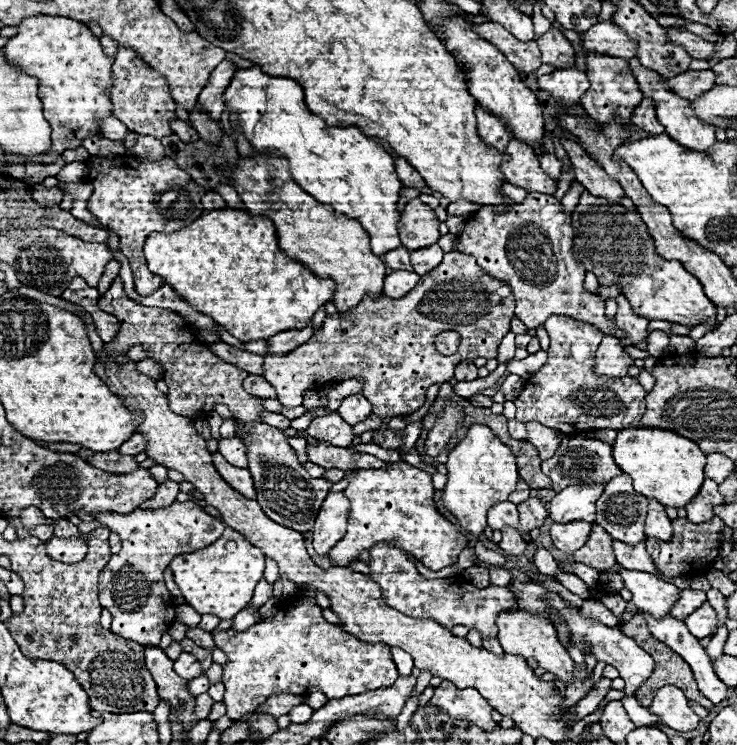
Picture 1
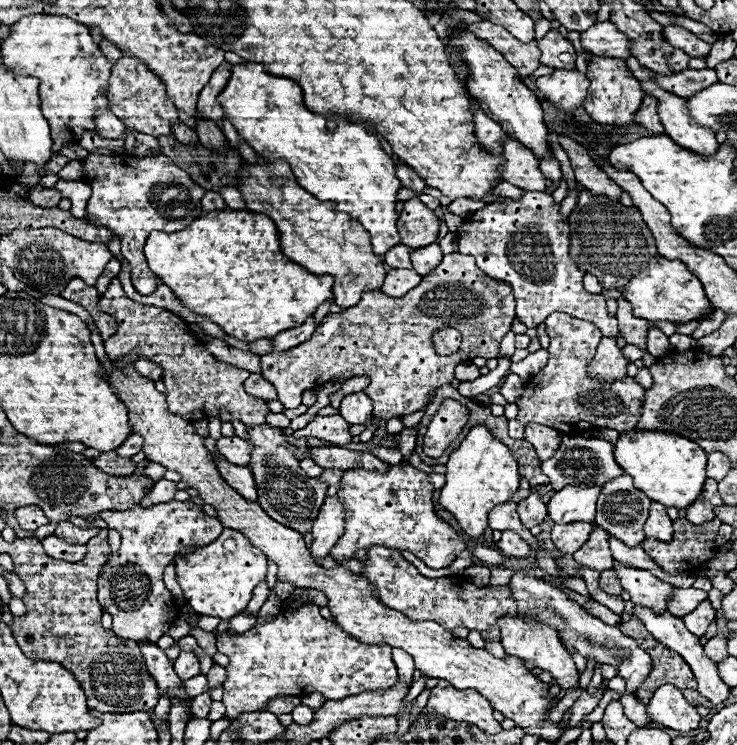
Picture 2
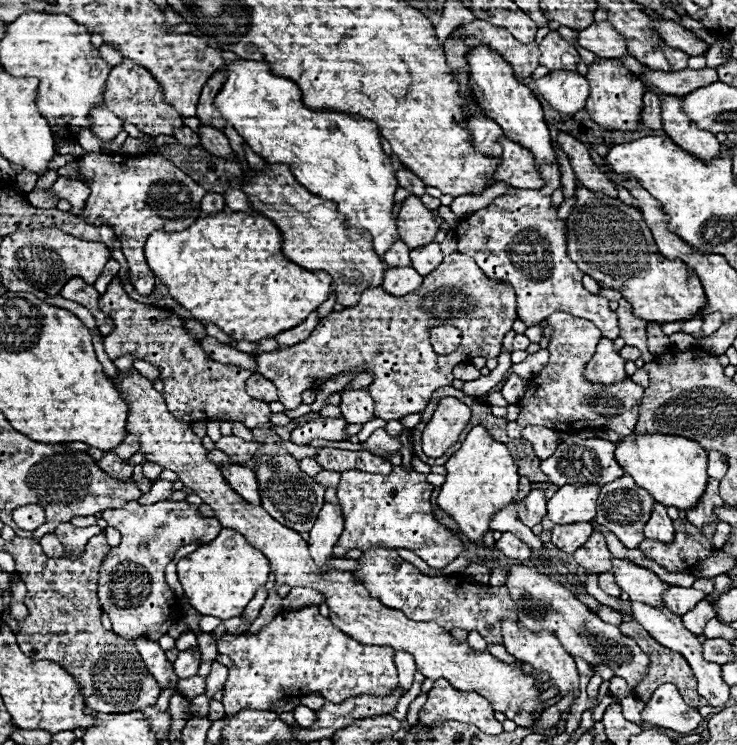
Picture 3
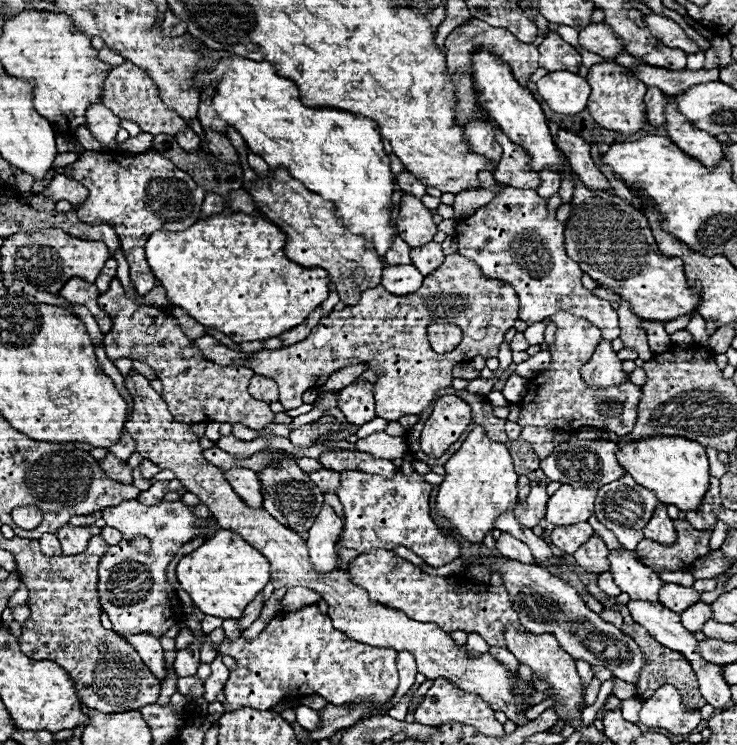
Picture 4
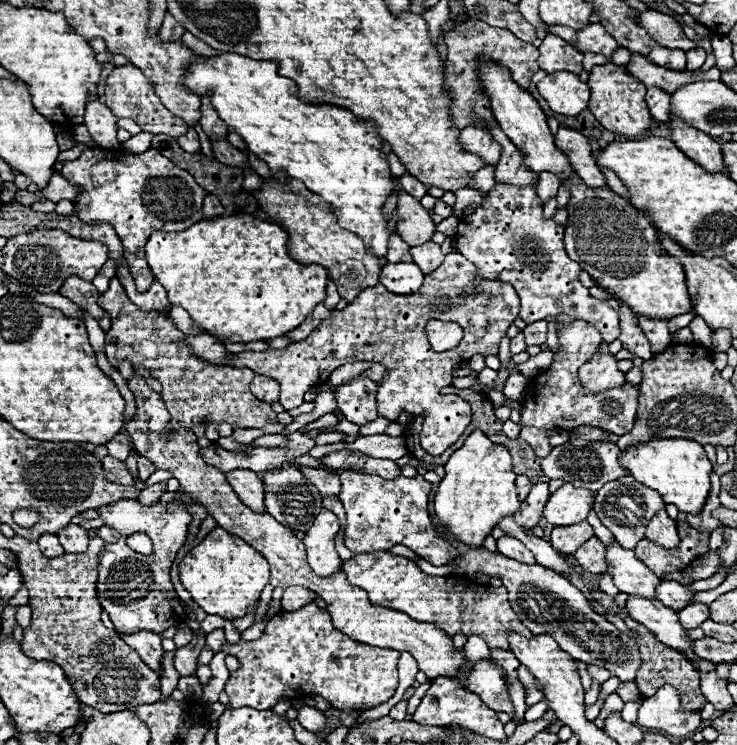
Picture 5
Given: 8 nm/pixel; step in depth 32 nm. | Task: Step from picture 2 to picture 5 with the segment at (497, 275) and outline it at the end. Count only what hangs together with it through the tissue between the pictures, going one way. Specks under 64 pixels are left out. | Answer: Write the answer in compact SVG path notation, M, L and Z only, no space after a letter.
M496 184L480 208L464 216L462 222L466 228L458 228L456 232L456 250L476 264L478 280L500 280L516 288L526 324L568 314L588 322L608 344L620 336L618 312L604 300L592 298L588 288L580 284L580 266L564 250L562 228L552 218L542 218L542 204L534 186Z

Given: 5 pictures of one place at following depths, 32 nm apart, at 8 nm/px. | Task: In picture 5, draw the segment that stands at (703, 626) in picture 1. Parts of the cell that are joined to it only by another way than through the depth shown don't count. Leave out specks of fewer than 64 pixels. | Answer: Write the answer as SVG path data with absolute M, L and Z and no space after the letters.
M690 604L686 606L684 610L678 612L678 618L680 618L680 624L684 628L698 628L704 620L708 620L710 612L708 612L708 606L706 604Z

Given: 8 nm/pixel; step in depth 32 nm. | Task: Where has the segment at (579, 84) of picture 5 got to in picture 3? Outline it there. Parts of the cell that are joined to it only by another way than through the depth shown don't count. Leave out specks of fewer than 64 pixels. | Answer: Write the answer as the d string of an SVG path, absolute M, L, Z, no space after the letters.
M550 72L536 80L536 86L544 100L556 112L564 114L576 114L582 110L590 94L588 80L576 72Z

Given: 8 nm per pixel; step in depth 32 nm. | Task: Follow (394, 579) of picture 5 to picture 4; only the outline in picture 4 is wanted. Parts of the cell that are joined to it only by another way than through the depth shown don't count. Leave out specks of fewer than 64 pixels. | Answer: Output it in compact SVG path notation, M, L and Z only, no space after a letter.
M372 550L354 558L348 566L348 574L352 584L368 590L370 598L382 606L402 610L412 620L420 622L436 622L448 634L462 630L466 634L480 634L490 646L506 648L504 630L506 626L514 626L520 632L526 628L516 618L512 604L508 600L508 592L504 586L490 584L454 584L450 576L428 576L412 562L396 556L392 550Z

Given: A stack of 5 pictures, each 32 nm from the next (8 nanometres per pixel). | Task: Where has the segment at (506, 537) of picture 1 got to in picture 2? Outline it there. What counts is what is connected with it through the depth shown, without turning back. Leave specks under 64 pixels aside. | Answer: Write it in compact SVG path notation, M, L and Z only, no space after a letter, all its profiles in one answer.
M502 532L502 538L496 542L496 546L508 558L528 558L530 554L530 546L524 544L524 540L516 536L516 532Z

